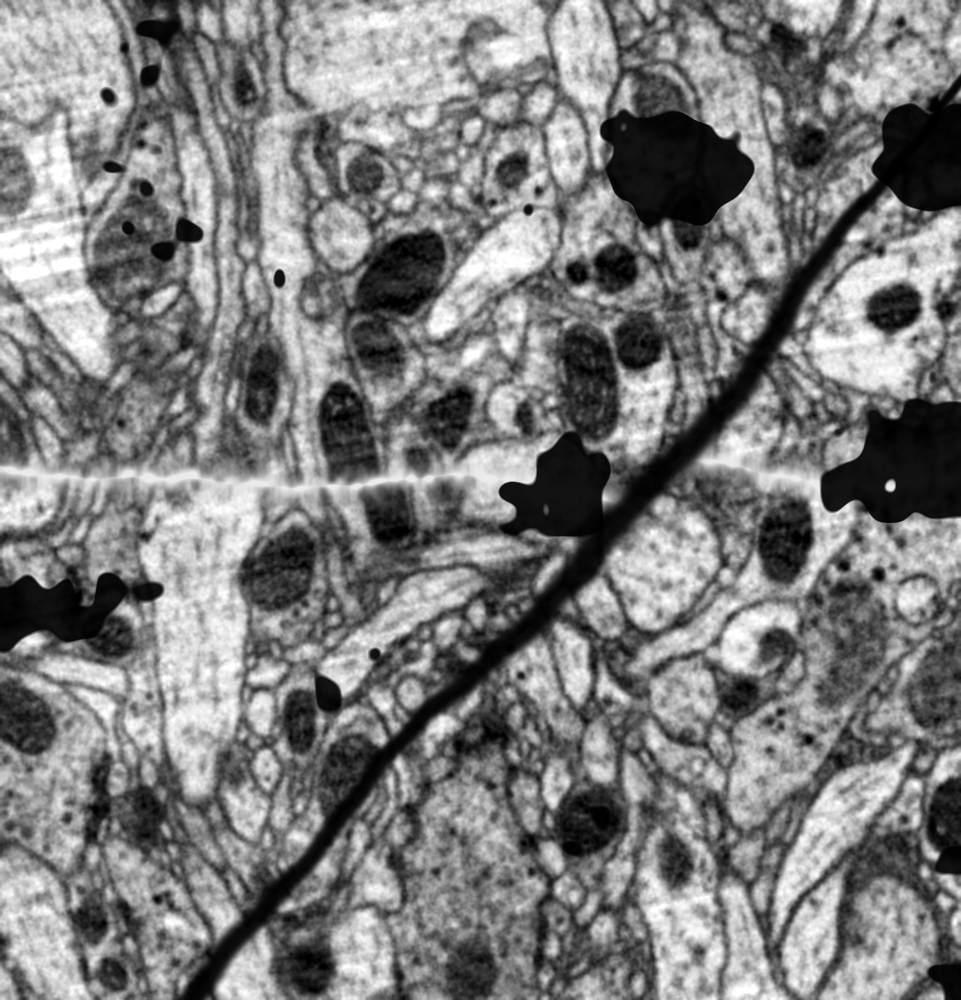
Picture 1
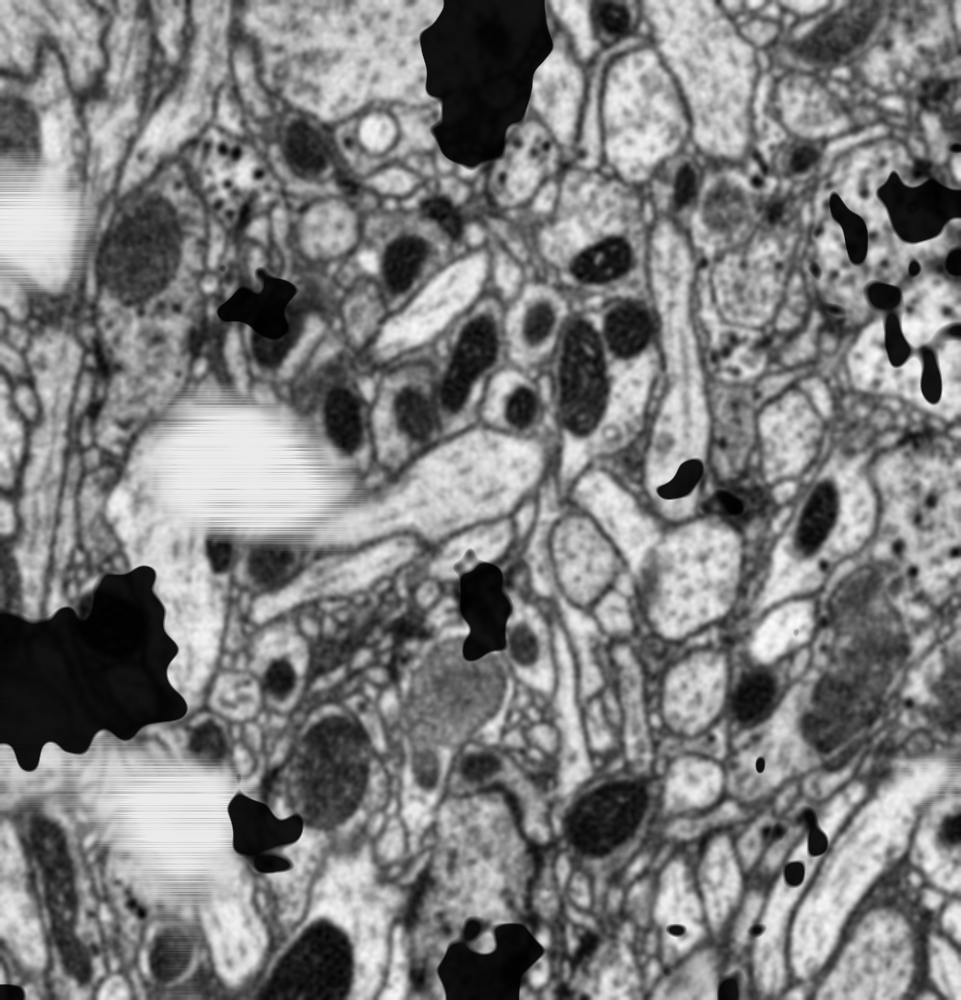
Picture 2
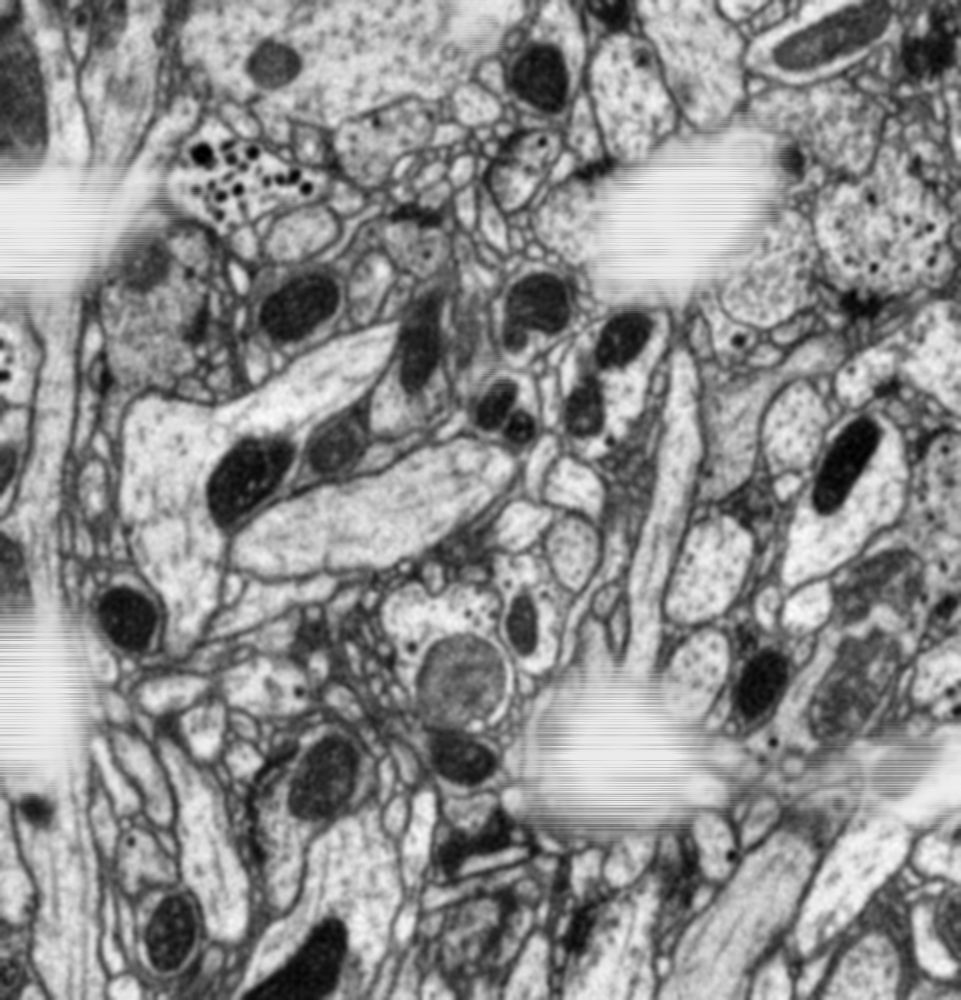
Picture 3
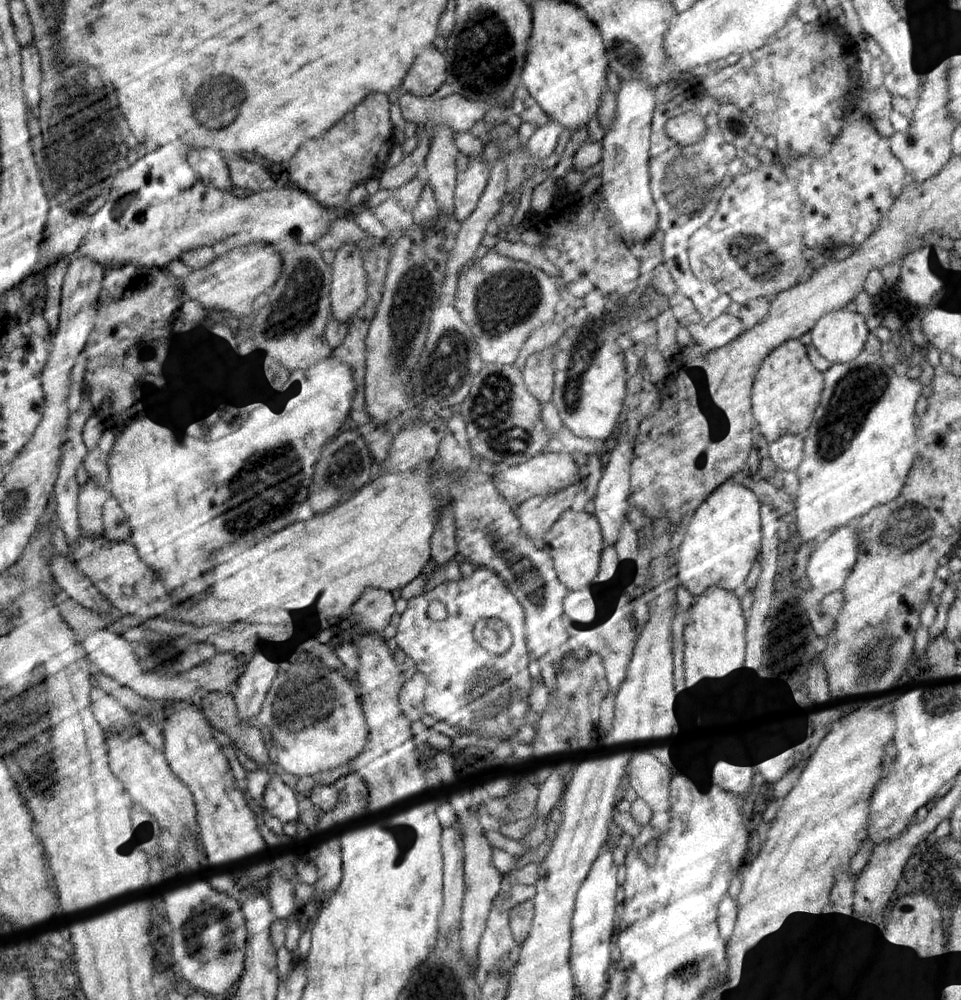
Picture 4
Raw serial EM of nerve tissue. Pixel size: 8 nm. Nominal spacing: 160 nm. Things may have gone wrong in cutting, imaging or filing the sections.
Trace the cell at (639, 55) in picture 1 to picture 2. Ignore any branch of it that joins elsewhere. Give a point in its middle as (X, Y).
(589, 154)

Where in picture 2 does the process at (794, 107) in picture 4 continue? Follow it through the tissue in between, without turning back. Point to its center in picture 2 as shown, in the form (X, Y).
(806, 108)

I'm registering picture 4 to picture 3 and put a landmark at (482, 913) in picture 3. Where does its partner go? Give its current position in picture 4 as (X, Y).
(528, 888)

